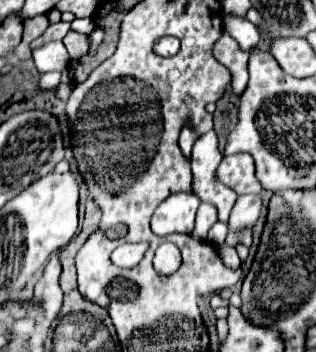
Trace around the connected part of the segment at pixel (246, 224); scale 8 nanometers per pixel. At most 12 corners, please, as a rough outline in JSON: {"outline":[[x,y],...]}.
{"outline":[[241,195],[229,217],[229,247],[241,243],[239,231],[253,229],[261,215],[259,195]]}

